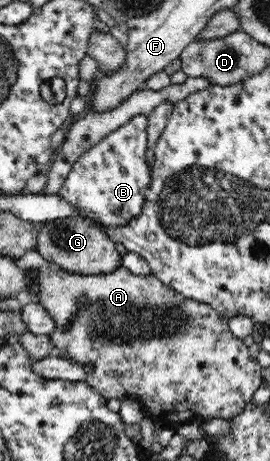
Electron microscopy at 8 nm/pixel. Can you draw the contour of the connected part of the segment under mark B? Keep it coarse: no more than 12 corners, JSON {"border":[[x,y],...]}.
{"border":[[147,116],[76,160],[59,195],[107,227],[151,187]]}

